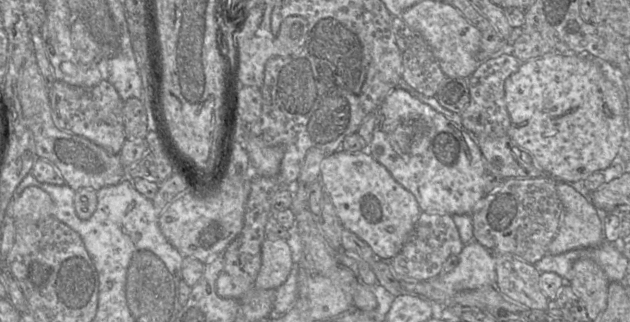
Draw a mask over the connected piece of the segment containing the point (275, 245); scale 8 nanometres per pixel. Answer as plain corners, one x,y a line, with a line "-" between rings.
266,238
262,243
261,267
255,280
257,289
276,289
294,268
290,245
283,239

